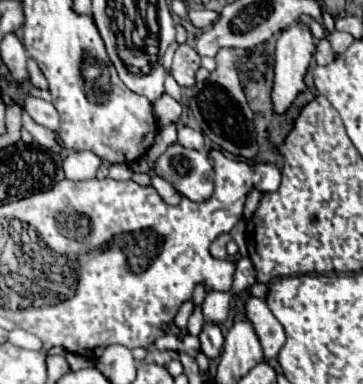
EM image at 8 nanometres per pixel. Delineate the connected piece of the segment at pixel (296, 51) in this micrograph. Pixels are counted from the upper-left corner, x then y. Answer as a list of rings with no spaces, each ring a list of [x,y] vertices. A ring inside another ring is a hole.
[[[296,23],[296,25],[290,25],[282,31],[280,39],[276,41],[276,61],[274,61],[274,89],[272,89],[272,111],[276,115],[284,115],[294,99],[306,91],[306,83],[304,83],[304,77],[308,73],[308,67],[310,67],[310,61],[312,61],[312,55],[316,51],[316,45],[314,45],[314,37],[310,33],[310,29],[304,25],[304,23]]]

